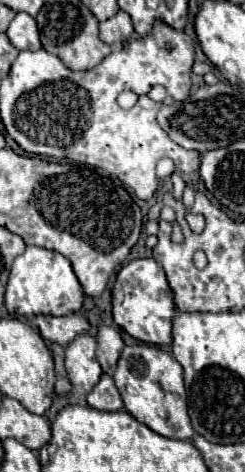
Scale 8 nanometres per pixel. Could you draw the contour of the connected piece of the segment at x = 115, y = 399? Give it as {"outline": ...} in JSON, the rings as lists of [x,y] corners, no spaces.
{"outline":[[[102,373],[96,387],[86,395],[86,401],[88,401],[90,407],[100,409],[100,411],[118,411],[118,409],[122,409],[122,397],[120,397],[112,377],[106,375],[106,373]]]}

